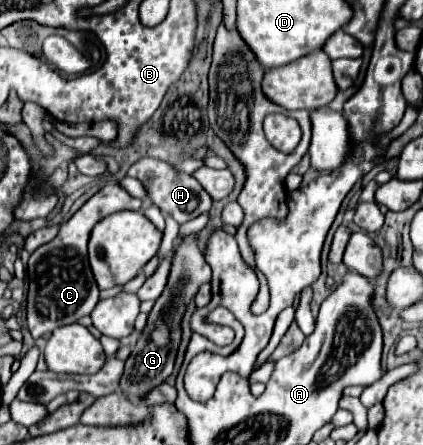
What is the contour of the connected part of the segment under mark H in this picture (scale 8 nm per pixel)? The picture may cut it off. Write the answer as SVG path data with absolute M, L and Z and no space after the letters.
M141 158L137 160L129 170L127 174L131 178L137 178L145 190L147 190L147 198L165 214L169 214L173 220L177 220L179 224L183 222L189 222L193 218L197 218L199 214L205 214L211 210L211 196L203 190L203 186L191 176L191 174L185 174L181 170L177 170L173 164L169 162L163 162L163 160L157 160L157 158Z

